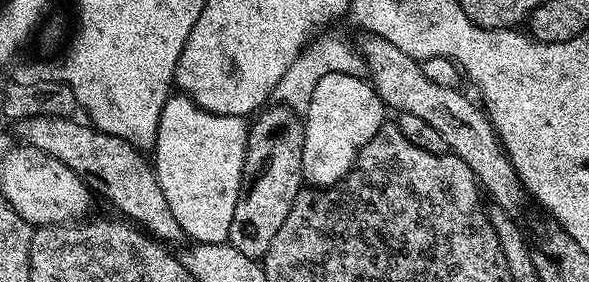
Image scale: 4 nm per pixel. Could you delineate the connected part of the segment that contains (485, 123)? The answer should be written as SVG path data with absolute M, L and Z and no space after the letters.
M367 36L364 39L363 46L361 45L361 57L366 69L368 71L371 69L369 81L379 93L379 99L383 101L384 107L391 109L392 106L399 114L418 116L421 120L425 120L425 124L429 124L437 132L441 132L448 151L461 160L465 160L465 164L469 164L469 168L473 168L480 187L494 202L494 205L502 207L505 212L510 214L522 215L523 205L526 204L527 200L529 202L528 195L520 181L519 174L516 173L513 164L507 159L507 151L503 149L503 143L499 141L499 133L491 127L491 119L487 117L484 107L479 104L474 106L462 94L462 89L444 88L442 84L433 84L433 80L429 80L429 76L425 76L422 65L416 59L405 56L405 52L401 52L401 48L393 48L393 44L389 44L384 38Z

